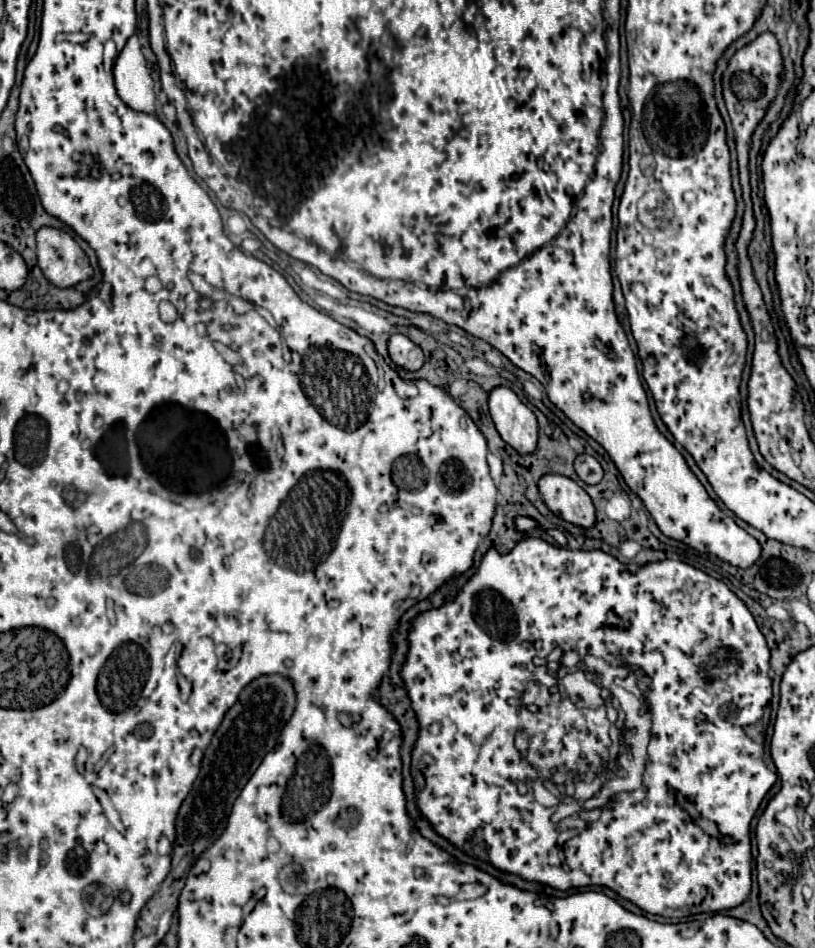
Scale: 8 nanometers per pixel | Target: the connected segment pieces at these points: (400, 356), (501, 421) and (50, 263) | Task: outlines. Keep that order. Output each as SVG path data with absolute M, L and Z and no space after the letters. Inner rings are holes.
M393 334L391 338L389 338L389 344L387 344L387 348L389 348L389 356L391 356L391 360L397 364L397 366L401 366L401 368L405 368L405 370L419 370L421 366L423 366L423 362L425 362L425 356L423 356L423 352L421 352L421 348L417 346L417 344L413 344L407 336L403 336L403 334Z
M495 388L489 394L489 412L501 438L519 454L537 448L537 416L509 388Z
M41 228L37 232L39 268L57 288L73 288L93 276L87 254L63 230Z

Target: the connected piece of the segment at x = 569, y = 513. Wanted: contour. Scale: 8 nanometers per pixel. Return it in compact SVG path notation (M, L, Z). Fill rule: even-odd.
M545 474L539 480L539 492L549 510L581 528L595 526L595 506L589 494L571 478L559 474Z

